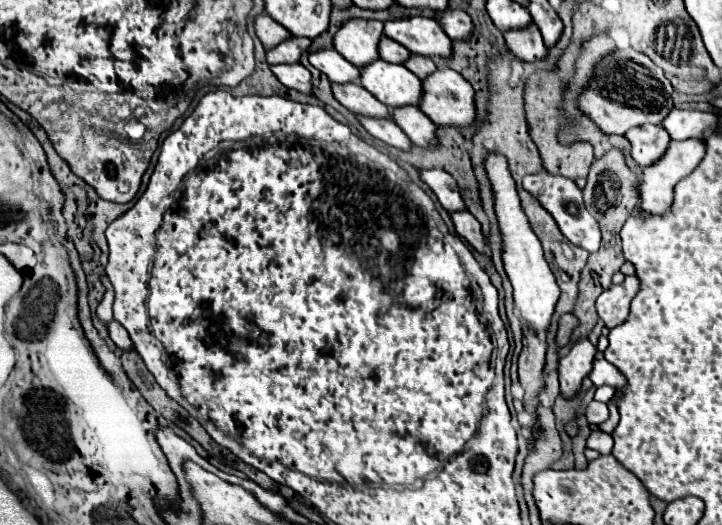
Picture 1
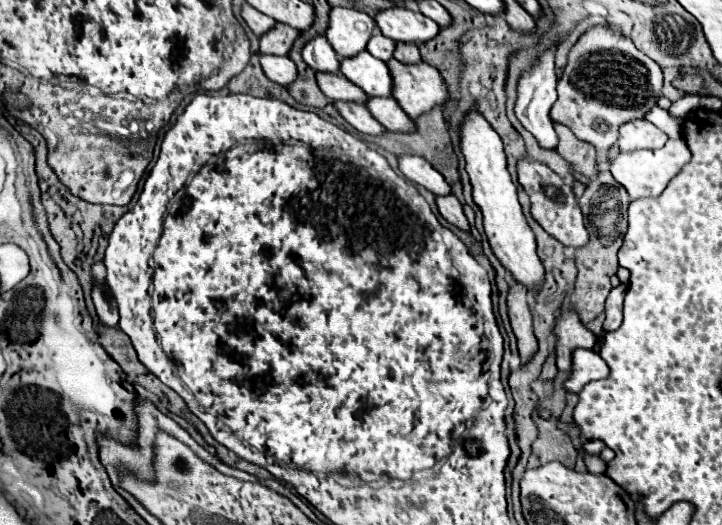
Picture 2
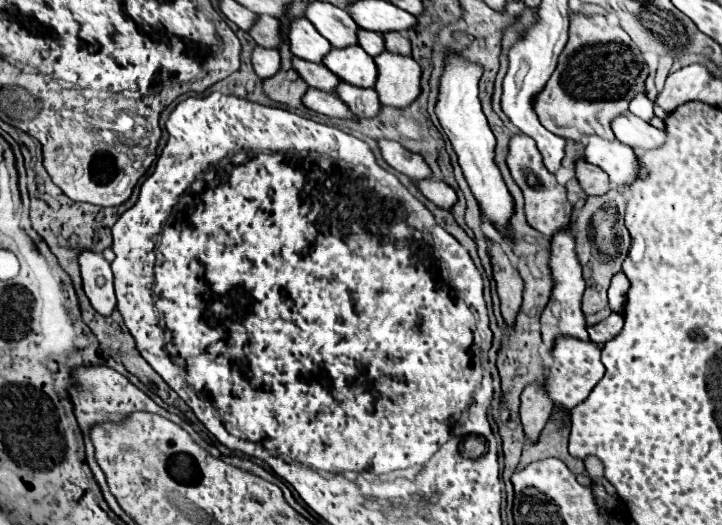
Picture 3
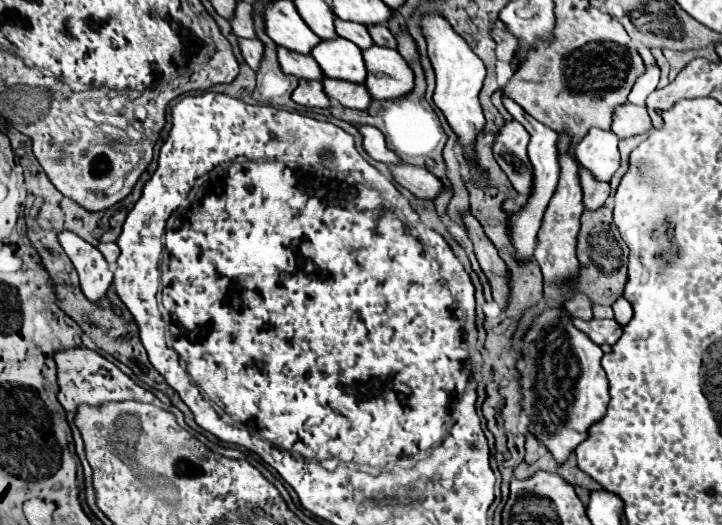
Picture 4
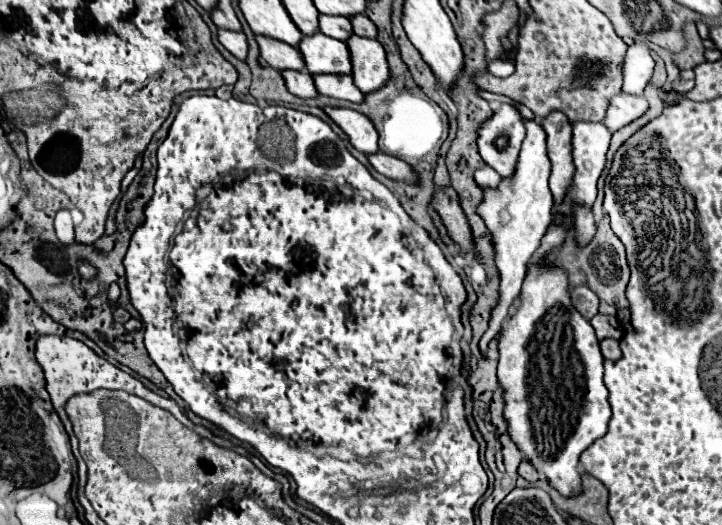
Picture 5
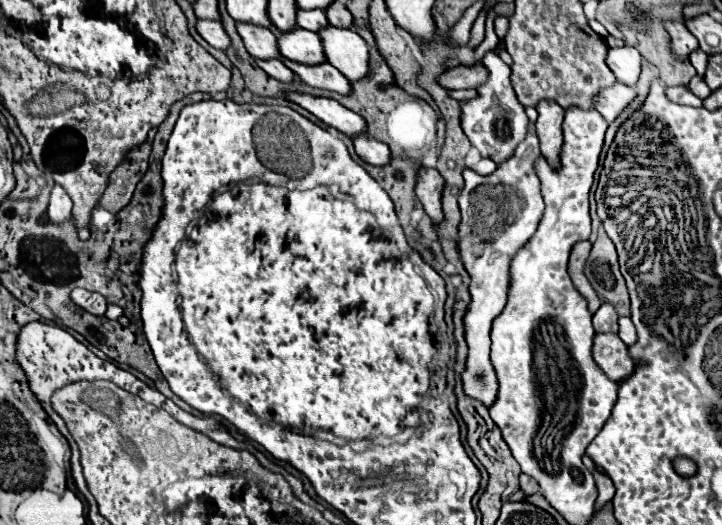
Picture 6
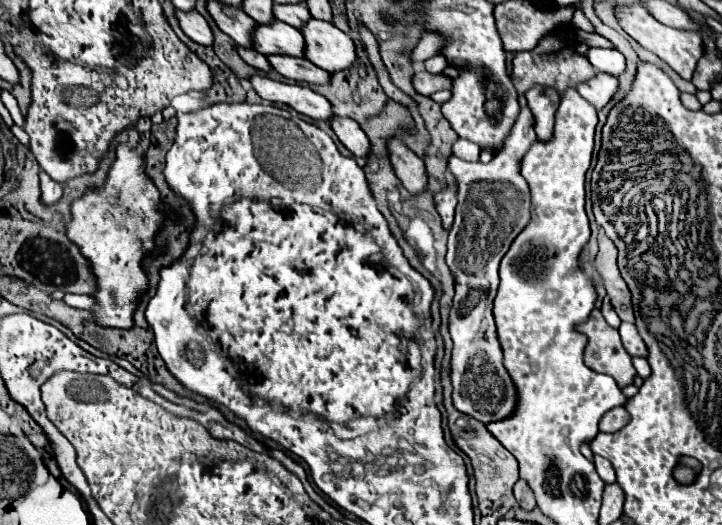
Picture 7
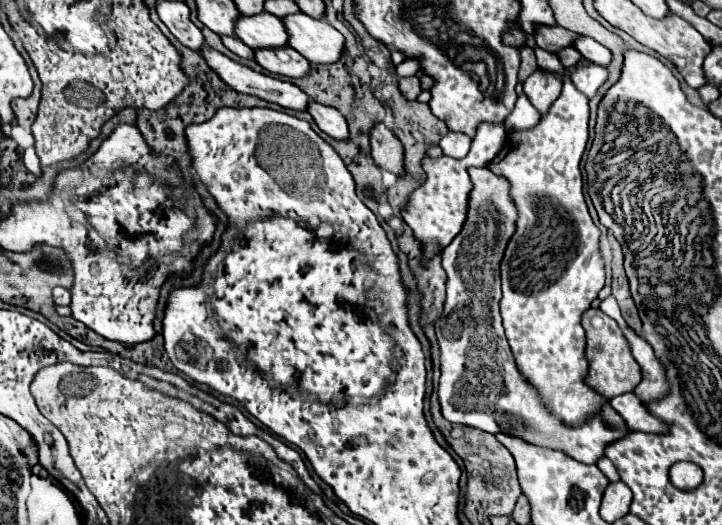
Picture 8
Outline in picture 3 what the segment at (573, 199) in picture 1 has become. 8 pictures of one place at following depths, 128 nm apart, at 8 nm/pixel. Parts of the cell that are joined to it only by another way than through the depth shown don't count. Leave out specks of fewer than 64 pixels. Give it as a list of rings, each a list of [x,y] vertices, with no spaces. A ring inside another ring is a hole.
[[[514,134],[510,138],[510,144],[508,144],[508,156],[506,156],[506,164],[512,172],[512,178],[514,182],[520,186],[522,194],[524,194],[524,212],[526,212],[526,220],[528,224],[546,234],[546,236],[552,236],[554,232],[558,230],[564,230],[570,226],[570,218],[572,218],[572,204],[568,202],[566,198],[566,188],[562,184],[556,182],[556,176],[550,174],[544,164],[542,164],[542,158],[540,158],[540,152],[534,144],[534,140],[526,134]]]

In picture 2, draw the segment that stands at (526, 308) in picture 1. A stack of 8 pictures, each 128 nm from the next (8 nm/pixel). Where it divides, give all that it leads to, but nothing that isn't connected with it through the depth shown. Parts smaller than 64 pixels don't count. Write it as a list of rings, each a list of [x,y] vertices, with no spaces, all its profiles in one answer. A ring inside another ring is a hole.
[[[468,110],[458,130],[460,130],[460,150],[464,154],[466,172],[472,184],[472,196],[474,196],[476,206],[482,212],[484,232],[488,236],[492,252],[498,256],[504,268],[512,272],[516,282],[536,292],[544,282],[544,266],[536,254],[536,240],[522,214],[516,186],[506,170],[506,156],[504,156],[502,140],[494,132],[494,128],[486,122],[486,118],[480,116],[478,110]]]

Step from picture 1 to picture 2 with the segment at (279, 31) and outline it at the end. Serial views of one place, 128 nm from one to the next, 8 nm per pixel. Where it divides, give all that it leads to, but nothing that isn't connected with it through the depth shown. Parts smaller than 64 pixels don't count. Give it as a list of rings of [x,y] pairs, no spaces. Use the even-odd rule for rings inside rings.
[[[242,4],[240,6],[240,16],[244,18],[244,22],[250,26],[250,30],[256,34],[256,36],[262,36],[264,32],[268,32],[276,22],[270,18],[270,16],[264,16],[262,12],[258,12],[256,8],[248,6],[248,4]]]

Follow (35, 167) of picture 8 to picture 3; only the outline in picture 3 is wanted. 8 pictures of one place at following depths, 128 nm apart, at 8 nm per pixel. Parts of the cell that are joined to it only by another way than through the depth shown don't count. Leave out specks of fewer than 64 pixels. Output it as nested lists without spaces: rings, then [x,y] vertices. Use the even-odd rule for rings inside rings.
[[[82,250],[78,254],[80,274],[82,274],[82,288],[96,312],[102,316],[110,316],[116,308],[114,284],[112,284],[112,270],[110,262],[92,250]]]

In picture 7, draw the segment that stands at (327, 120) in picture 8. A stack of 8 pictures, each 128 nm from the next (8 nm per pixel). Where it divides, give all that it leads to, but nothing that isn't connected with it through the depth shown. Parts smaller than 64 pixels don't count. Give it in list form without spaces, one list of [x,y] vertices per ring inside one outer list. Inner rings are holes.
[[[334,114],[334,116],[328,120],[328,124],[330,124],[330,128],[334,130],[334,134],[338,136],[338,140],[340,140],[354,156],[366,156],[366,154],[368,154],[368,150],[370,150],[368,138],[364,136],[364,132],[360,130],[360,126],[358,126],[352,118]]]

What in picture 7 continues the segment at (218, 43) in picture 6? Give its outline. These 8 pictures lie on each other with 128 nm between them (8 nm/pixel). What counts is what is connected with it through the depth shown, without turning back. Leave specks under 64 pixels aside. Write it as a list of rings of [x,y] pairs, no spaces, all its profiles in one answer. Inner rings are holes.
[[[176,10],[176,18],[178,18],[178,24],[182,28],[182,32],[196,44],[202,44],[202,46],[212,46],[212,30],[208,28],[208,22],[196,12],[196,10],[190,10],[190,12],[184,12],[184,10]]]

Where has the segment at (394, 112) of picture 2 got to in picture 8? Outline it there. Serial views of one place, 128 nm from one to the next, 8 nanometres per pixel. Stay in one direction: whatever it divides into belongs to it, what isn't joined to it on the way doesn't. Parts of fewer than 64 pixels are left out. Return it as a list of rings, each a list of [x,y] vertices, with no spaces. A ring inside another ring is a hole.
[[[260,48],[254,52],[256,62],[270,74],[300,78],[310,72],[310,62],[304,60],[294,48]]]

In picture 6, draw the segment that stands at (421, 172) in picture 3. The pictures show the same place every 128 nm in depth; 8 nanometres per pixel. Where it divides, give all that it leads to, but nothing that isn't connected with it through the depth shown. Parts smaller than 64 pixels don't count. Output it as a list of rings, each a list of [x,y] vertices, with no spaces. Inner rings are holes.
[[[284,92],[282,96],[288,102],[294,102],[298,106],[302,106],[304,110],[308,110],[310,114],[314,114],[320,122],[334,126],[336,130],[348,134],[350,138],[366,132],[364,118],[350,112],[348,108],[344,108],[340,102],[336,102],[332,98],[318,98],[318,96],[300,94],[300,92]]]

